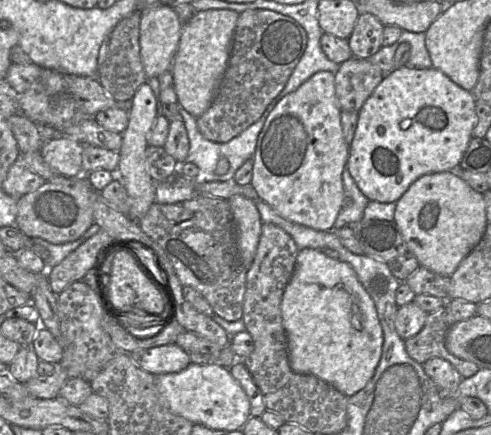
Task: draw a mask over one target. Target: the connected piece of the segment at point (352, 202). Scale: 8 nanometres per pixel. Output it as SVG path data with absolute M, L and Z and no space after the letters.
M347 167L343 170L342 181L345 190L345 200L334 223L334 229L339 229L361 220L364 209L369 202L369 199L356 185Z

